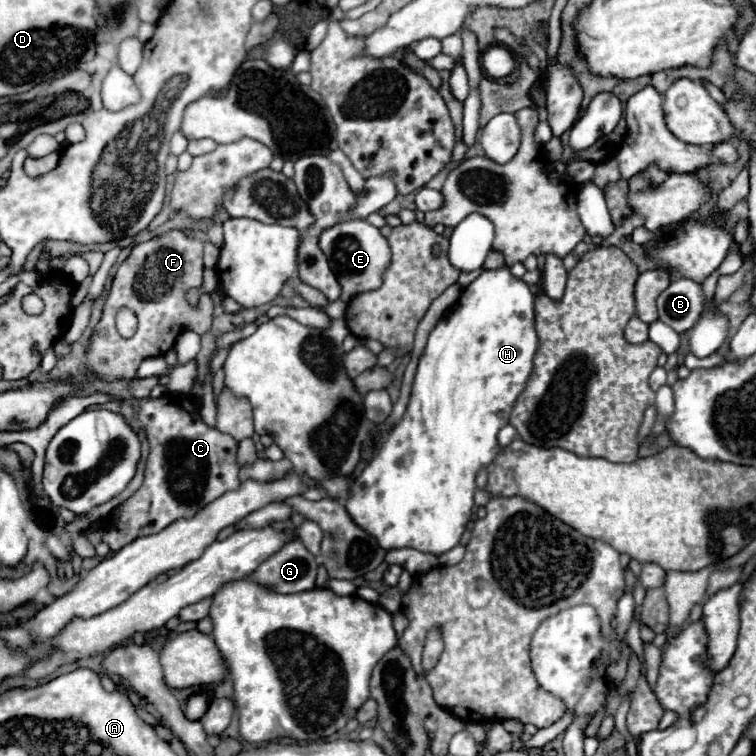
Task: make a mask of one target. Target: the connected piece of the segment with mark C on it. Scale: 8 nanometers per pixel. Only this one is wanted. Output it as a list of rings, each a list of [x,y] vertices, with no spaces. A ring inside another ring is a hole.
[[[169,392],[155,400],[121,400],[121,414],[135,430],[145,428],[151,452],[141,488],[121,506],[119,516],[123,524],[117,516],[105,528],[103,542],[109,542],[109,548],[113,552],[121,550],[143,534],[157,534],[171,522],[197,514],[211,500],[239,488],[239,466],[235,464],[237,442],[231,436],[221,434],[219,430],[209,428],[201,422],[199,402],[195,398]],[[133,404],[139,404],[137,414],[133,412]]]

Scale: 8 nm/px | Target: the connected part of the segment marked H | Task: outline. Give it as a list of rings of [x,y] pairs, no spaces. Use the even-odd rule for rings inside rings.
[[[505,266],[501,270],[483,270],[461,294],[457,306],[429,334],[407,412],[379,446],[373,460],[353,480],[351,494],[343,500],[353,522],[377,538],[383,550],[415,548],[441,556],[459,544],[471,520],[475,474],[497,456],[497,432],[509,422],[509,412],[533,368],[533,354],[539,342],[533,320],[535,298],[529,286],[513,278]]]

